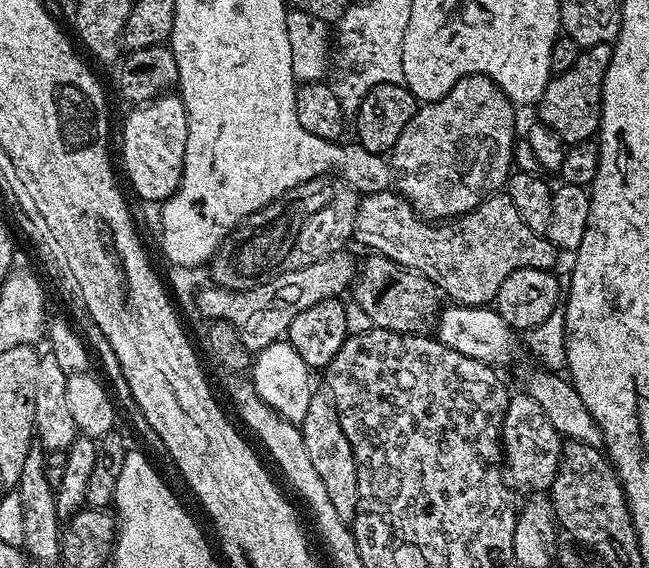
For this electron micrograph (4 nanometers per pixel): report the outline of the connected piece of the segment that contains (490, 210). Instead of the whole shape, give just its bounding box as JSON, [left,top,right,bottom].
[432,194,558,306]

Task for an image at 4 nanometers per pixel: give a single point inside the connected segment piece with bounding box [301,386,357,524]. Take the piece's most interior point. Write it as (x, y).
(331, 452)

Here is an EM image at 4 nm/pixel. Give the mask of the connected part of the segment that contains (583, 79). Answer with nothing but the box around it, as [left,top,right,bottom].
[539,44,612,145]

